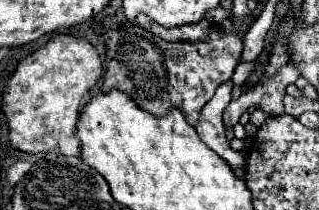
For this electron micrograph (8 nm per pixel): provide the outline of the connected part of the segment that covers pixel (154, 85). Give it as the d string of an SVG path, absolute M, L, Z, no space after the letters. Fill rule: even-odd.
M212 24L212 36L208 44L200 42L164 42L150 30L140 26L128 26L122 30L110 30L104 34L106 40L106 74L102 92L120 90L126 92L142 110L152 116L164 116L170 108L184 112L190 126L198 124L202 106L212 98L218 84L232 76L240 62L242 46L238 36L220 34L218 26ZM196 46L212 46L212 52L200 54Z

